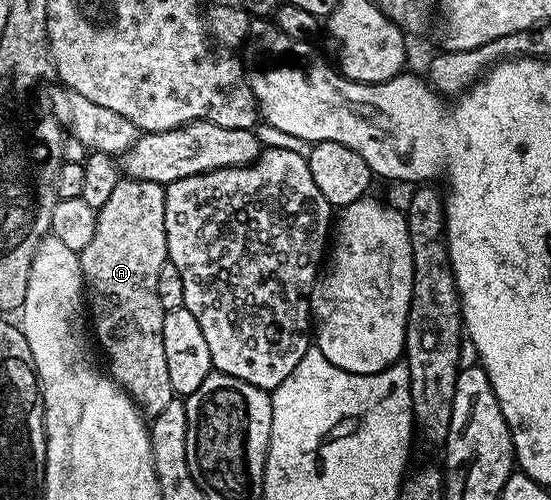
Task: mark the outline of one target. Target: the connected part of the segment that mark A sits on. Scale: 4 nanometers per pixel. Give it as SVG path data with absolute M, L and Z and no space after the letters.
M121 179L118 187L114 187L110 199L102 203L96 214L94 239L90 239L90 243L79 252L86 290L86 313L90 318L90 329L94 334L95 344L102 357L104 352L103 360L112 380L119 383L132 396L133 403L148 419L157 417L174 400L170 375L166 368L166 351L162 347L162 323L165 312L162 303L158 303L158 275L169 261L164 191L165 186L153 181Z

